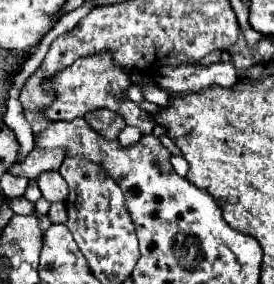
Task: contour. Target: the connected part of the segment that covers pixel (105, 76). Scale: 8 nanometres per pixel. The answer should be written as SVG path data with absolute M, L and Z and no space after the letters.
M108 50L102 54L78 58L72 66L68 66L64 72L60 72L52 78L52 88L56 92L56 100L52 102L48 112L44 112L44 116L50 120L72 120L76 116L84 116L90 110L98 110L100 106L106 106L108 110L120 114L124 118L126 126L140 128L142 136L146 136L146 134L152 134L156 138L162 136L164 128L156 126L156 122L152 122L152 116L148 112L140 110L138 104L120 98L120 90L128 88L130 84L132 82L130 82L128 72L112 60L112 54Z

